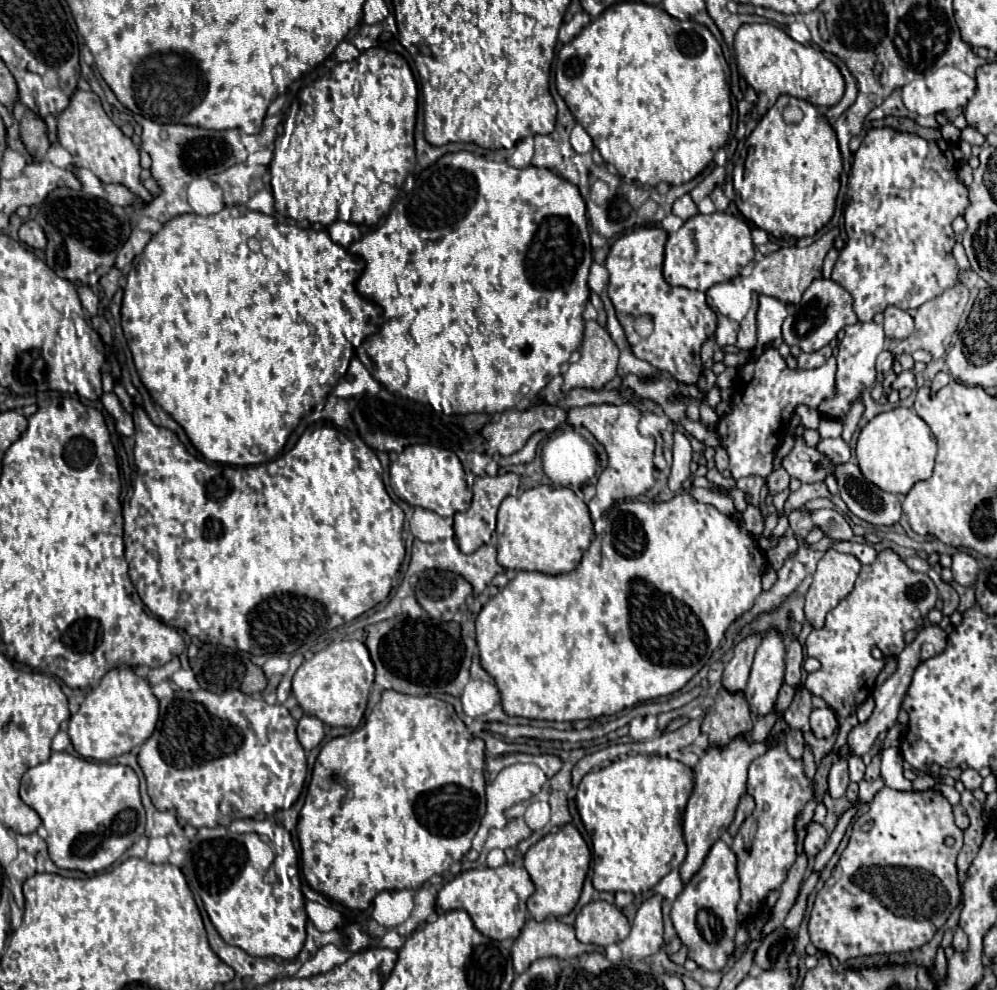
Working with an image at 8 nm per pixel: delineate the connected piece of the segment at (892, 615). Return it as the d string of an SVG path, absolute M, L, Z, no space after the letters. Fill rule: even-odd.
M879 551L871 565L863 565L855 589L827 613L823 629L813 629L807 637L807 655L821 663L821 669L811 673L805 689L827 701L833 711L845 719L871 695L875 679L885 667L887 657L897 657L905 647L905 633L919 629L927 613L935 607L937 587L925 573L911 571L903 559L891 551ZM879 647L883 659L875 659L871 649Z

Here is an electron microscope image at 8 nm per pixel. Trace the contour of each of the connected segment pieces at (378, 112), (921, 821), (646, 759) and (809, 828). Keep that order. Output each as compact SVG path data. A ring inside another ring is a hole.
M367 49L361 53L359 59L349 61L349 63L337 63L333 69L329 69L323 77L315 79L313 83L305 85L299 95L291 101L289 111L283 121L283 133L275 139L275 151L273 151L273 161L269 163L269 173L271 173L271 187L275 195L275 209L281 217L289 217L295 221L309 221L309 223L321 223L321 225L331 225L335 221L351 221L355 225L377 225L391 209L393 199L397 197L399 189L405 183L407 173L415 165L415 143L413 143L413 129L415 129L415 113L417 113L417 98L419 94L418 83L407 61L397 53L389 53L385 49Z
M889 787L879 789L869 803L869 811L853 823L853 833L841 859L815 899L809 917L811 943L823 953L833 953L841 963L859 955L899 953L925 945L935 931L945 925L951 911L961 901L957 877L957 853L961 845L963 831L955 825L951 803L941 795L941 791L927 789L905 793ZM865 821L873 821L869 833L861 831L861 823ZM947 835L955 839L955 847L945 847Z
M627 755L611 765L587 773L577 787L577 809L593 843L592 884L597 891L629 891L643 893L657 885L671 869L685 859L683 813L693 791L693 769L669 757Z
M809 821L805 825L805 839L803 839L803 853L807 857L815 857L827 843L827 831L821 823Z

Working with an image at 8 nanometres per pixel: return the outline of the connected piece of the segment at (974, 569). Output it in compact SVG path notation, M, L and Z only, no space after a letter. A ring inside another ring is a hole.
M955 553L951 571L953 571L953 579L959 585L967 587L967 585L975 583L977 573L979 573L979 563L971 555L967 555L967 553Z

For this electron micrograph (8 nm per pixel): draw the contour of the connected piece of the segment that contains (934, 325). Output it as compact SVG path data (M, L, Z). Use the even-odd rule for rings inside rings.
M959 283L959 285L955 285L955 289L947 289L947 293L939 295L933 301L927 301L925 305L921 305L915 311L915 317L913 317L915 319L915 333L909 335L907 339L901 339L901 341L893 339L889 343L889 351L893 355L901 355L901 353L913 353L917 349L925 349L933 357L941 357L945 353L947 345L951 343L953 333L957 331L957 325L959 325L959 319L961 319L961 315L965 311L967 299L969 299L969 291L967 291L967 287L963 283Z

